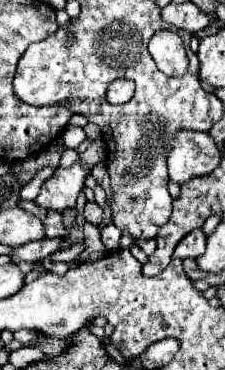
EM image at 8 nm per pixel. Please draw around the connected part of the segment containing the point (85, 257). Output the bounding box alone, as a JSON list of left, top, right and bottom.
[77,222,108,263]

